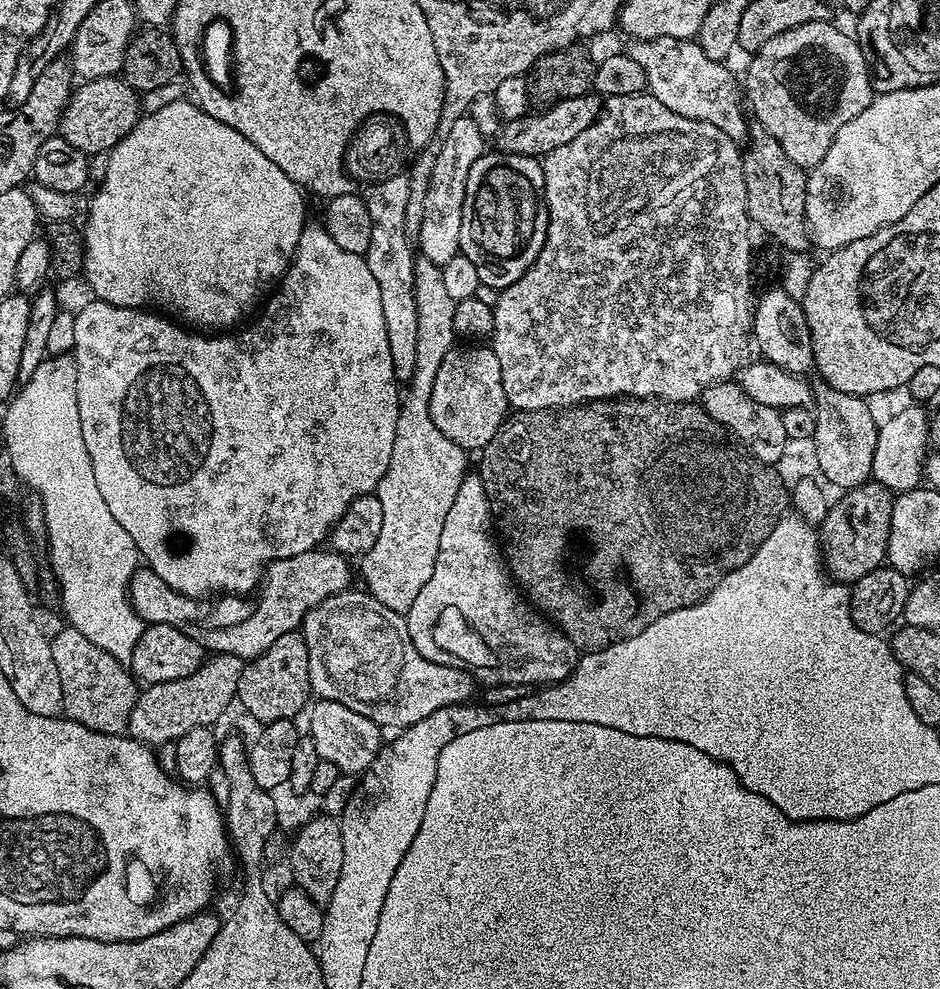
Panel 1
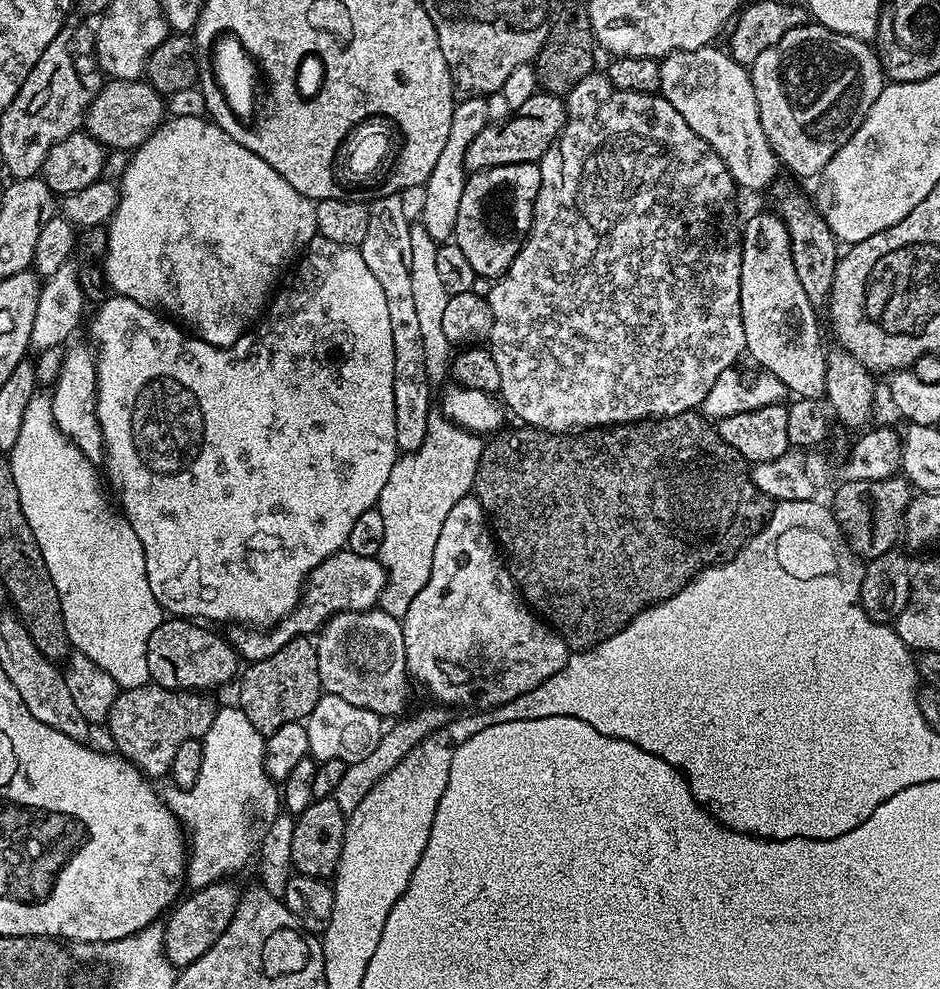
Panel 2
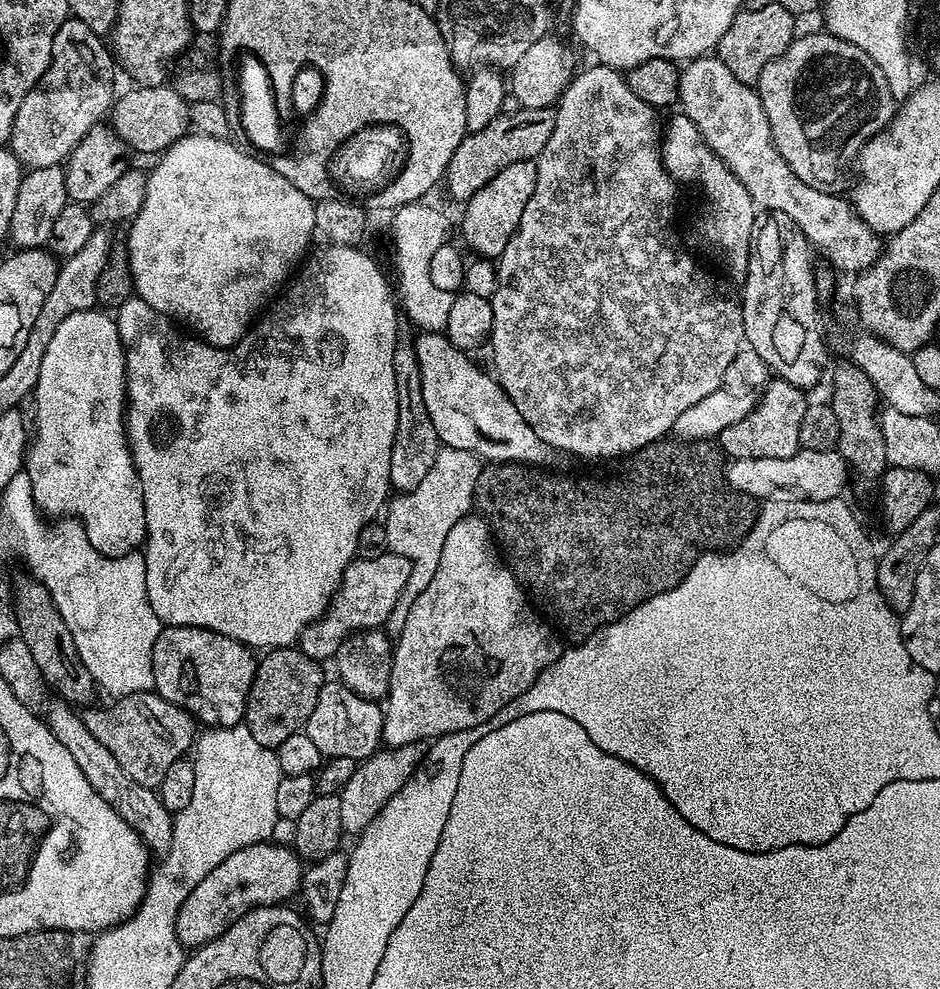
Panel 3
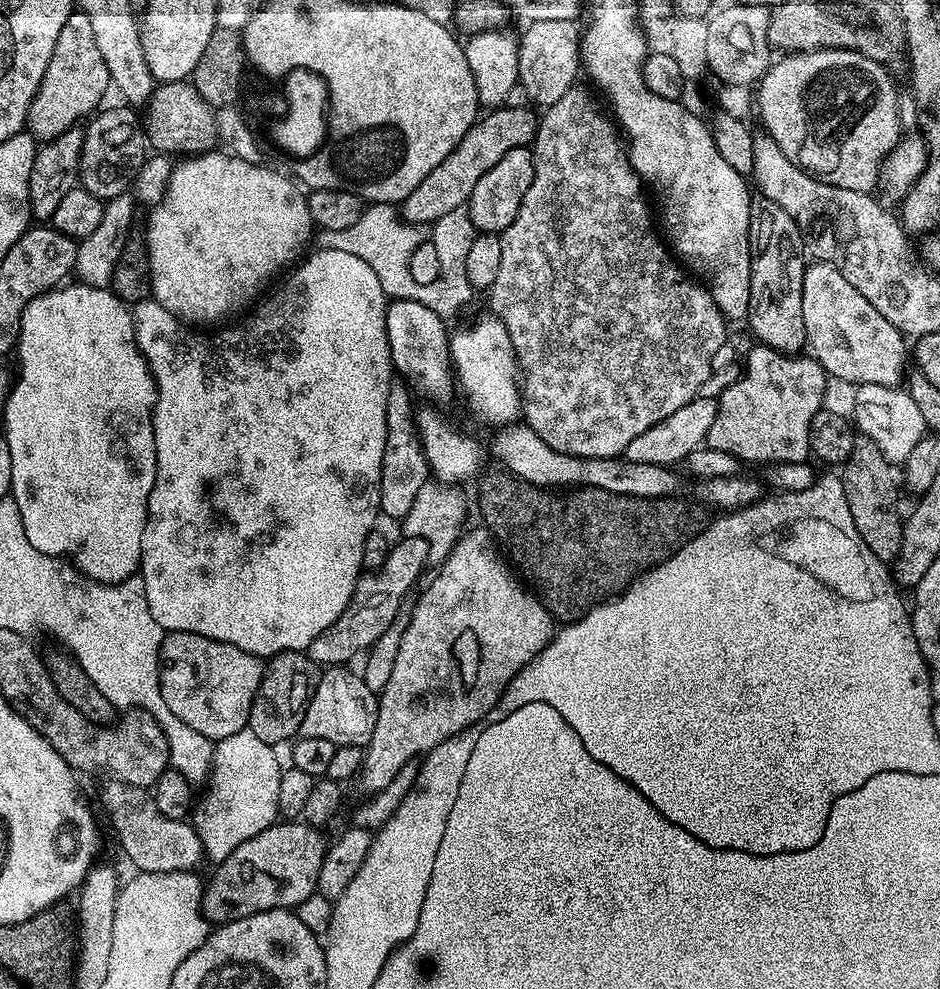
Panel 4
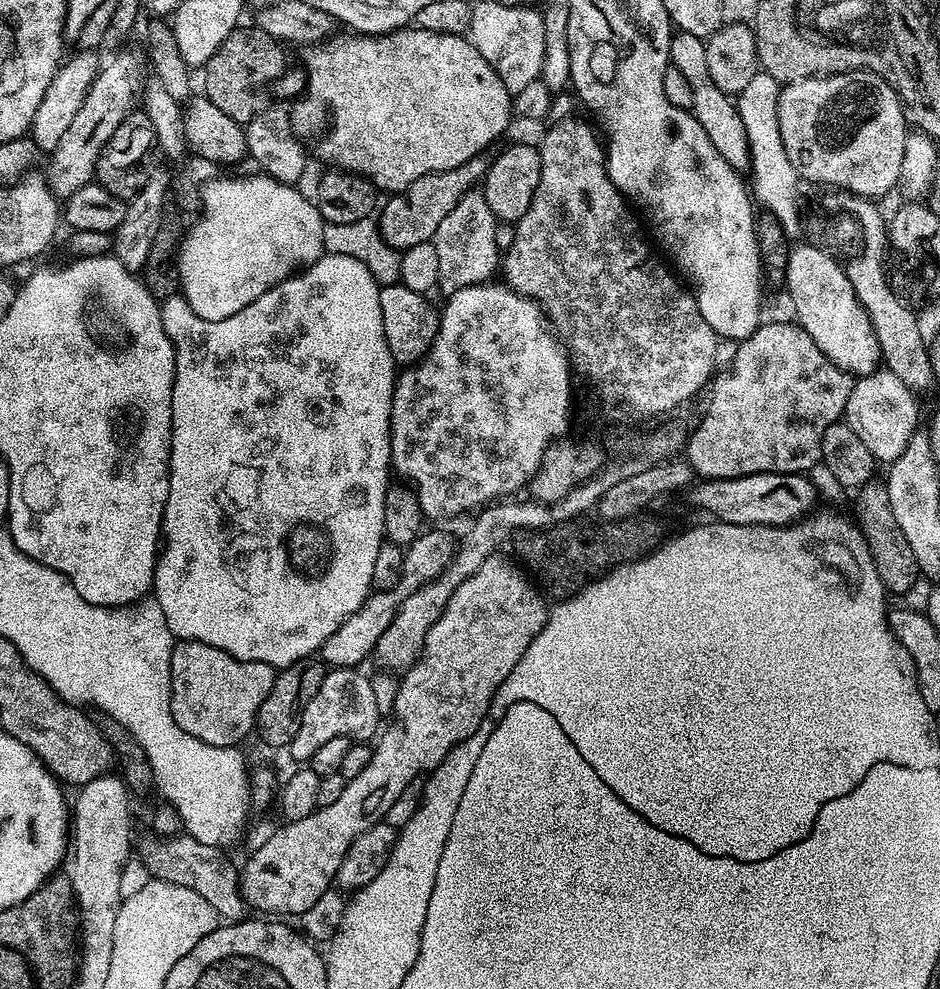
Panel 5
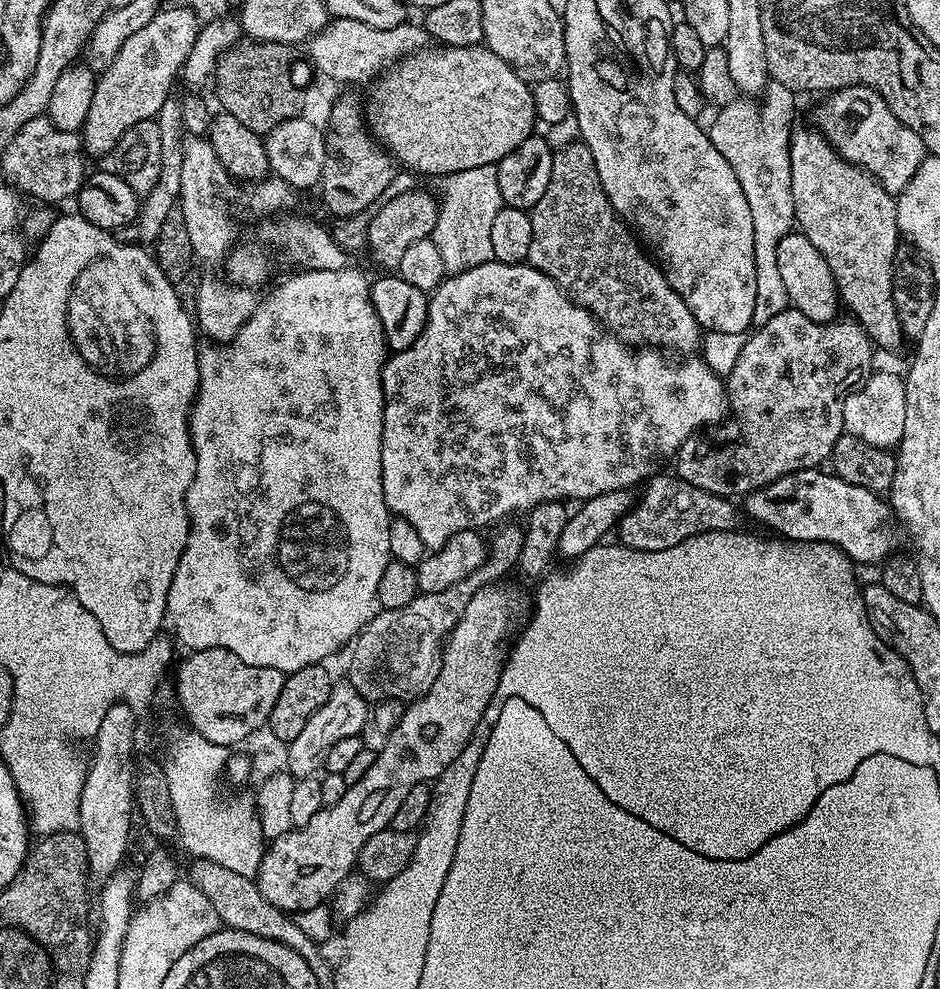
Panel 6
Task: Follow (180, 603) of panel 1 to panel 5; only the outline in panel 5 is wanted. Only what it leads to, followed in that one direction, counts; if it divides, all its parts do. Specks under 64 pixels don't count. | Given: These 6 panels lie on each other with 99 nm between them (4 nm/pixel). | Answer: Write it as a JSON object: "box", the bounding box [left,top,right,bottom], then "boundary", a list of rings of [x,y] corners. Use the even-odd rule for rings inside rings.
{"box":[318,526,458,669],"boundary":[[[432,526],[432,529],[430,528],[421,531],[419,538],[407,545],[400,581],[385,592],[373,591],[366,598],[366,602],[362,602],[362,606],[358,606],[358,610],[354,610],[354,614],[350,614],[350,618],[346,618],[346,622],[342,622],[342,626],[338,626],[334,634],[330,634],[330,638],[326,638],[326,642],[320,647],[318,656],[329,669],[356,668],[367,656],[369,659],[376,651],[378,638],[386,634],[386,626],[394,622],[394,614],[398,614],[405,598],[414,594],[414,590],[418,590],[426,582],[438,578],[438,574],[446,570],[446,566],[452,561],[458,547],[457,541],[455,539],[452,541],[440,529],[443,527]]]}

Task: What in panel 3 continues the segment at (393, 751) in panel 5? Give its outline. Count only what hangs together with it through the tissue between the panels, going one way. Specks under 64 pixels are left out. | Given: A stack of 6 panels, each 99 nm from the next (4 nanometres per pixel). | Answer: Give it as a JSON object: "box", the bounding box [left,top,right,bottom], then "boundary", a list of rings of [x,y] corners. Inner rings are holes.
{"box":[176,514,556,950],"boundary":[[[479,514],[463,516],[446,534],[438,570],[430,578],[430,586],[410,606],[406,626],[395,637],[388,694],[382,704],[383,743],[399,748],[412,743],[412,736],[428,736],[428,732],[464,728],[464,724],[484,720],[488,712],[496,712],[500,704],[505,704],[508,696],[516,696],[536,676],[540,664],[548,664],[552,656],[556,656],[554,634],[502,559],[488,523]],[[257,842],[242,850],[234,850],[226,862],[218,862],[194,890],[190,890],[186,902],[178,910],[176,933],[185,949],[195,950],[218,938],[238,918],[242,918],[251,908],[280,906],[300,890],[302,861],[291,847],[283,848],[273,842]]]}

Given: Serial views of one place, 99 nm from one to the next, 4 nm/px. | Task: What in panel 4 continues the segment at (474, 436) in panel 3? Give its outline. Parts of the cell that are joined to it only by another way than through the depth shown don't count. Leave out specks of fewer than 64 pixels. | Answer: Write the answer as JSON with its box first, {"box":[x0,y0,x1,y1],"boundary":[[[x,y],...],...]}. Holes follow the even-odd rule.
{"box":[386,300,680,500],"boundary":[[[392,300],[388,306],[386,328],[393,369],[406,381],[409,389],[432,400],[444,400],[454,392],[454,369],[450,328],[423,300]],[[516,422],[511,426],[503,427],[498,436],[494,437],[490,446],[490,452],[501,460],[503,467],[511,472],[517,480],[525,480],[527,484],[534,484],[545,490],[572,490],[577,486],[597,488],[600,492],[609,492],[619,496],[637,496],[647,500],[659,500],[661,498],[676,498],[680,493],[680,480],[675,476],[673,469],[665,465],[647,465],[643,462],[626,461],[622,458],[603,460],[602,458],[582,458],[581,456],[570,456],[546,446],[538,434],[528,427],[527,423]]]}

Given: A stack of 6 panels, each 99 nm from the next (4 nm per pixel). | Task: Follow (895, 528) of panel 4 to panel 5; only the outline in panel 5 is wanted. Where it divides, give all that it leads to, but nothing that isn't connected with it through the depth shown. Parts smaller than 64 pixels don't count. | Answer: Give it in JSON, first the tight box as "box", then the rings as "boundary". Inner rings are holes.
{"box":[855,482,922,593],"boundary":[[[869,482],[864,484],[856,493],[855,523],[858,525],[861,535],[864,536],[866,546],[870,550],[870,558],[874,562],[874,570],[878,570],[878,578],[882,578],[882,586],[885,593],[908,592],[916,584],[916,579],[921,579],[922,573],[918,566],[918,558],[914,558],[914,550],[910,550],[910,542],[906,542],[906,534],[902,534],[898,522],[894,518],[894,509],[890,507],[890,494],[887,483]]]}

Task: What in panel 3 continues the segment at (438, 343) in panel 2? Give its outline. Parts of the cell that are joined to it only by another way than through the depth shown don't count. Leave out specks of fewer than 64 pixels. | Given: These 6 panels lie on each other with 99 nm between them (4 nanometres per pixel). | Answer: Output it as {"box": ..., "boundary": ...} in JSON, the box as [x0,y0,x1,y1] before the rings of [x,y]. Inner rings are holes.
{"box":[391,202,453,332],"boundary":[[[429,202],[407,204],[391,213],[392,219],[392,264],[396,267],[394,288],[400,291],[398,304],[404,312],[417,324],[417,329],[429,332],[444,332],[450,313],[453,293],[440,290],[430,280],[430,258],[434,250],[442,246],[448,237],[448,216],[439,212]]]}

